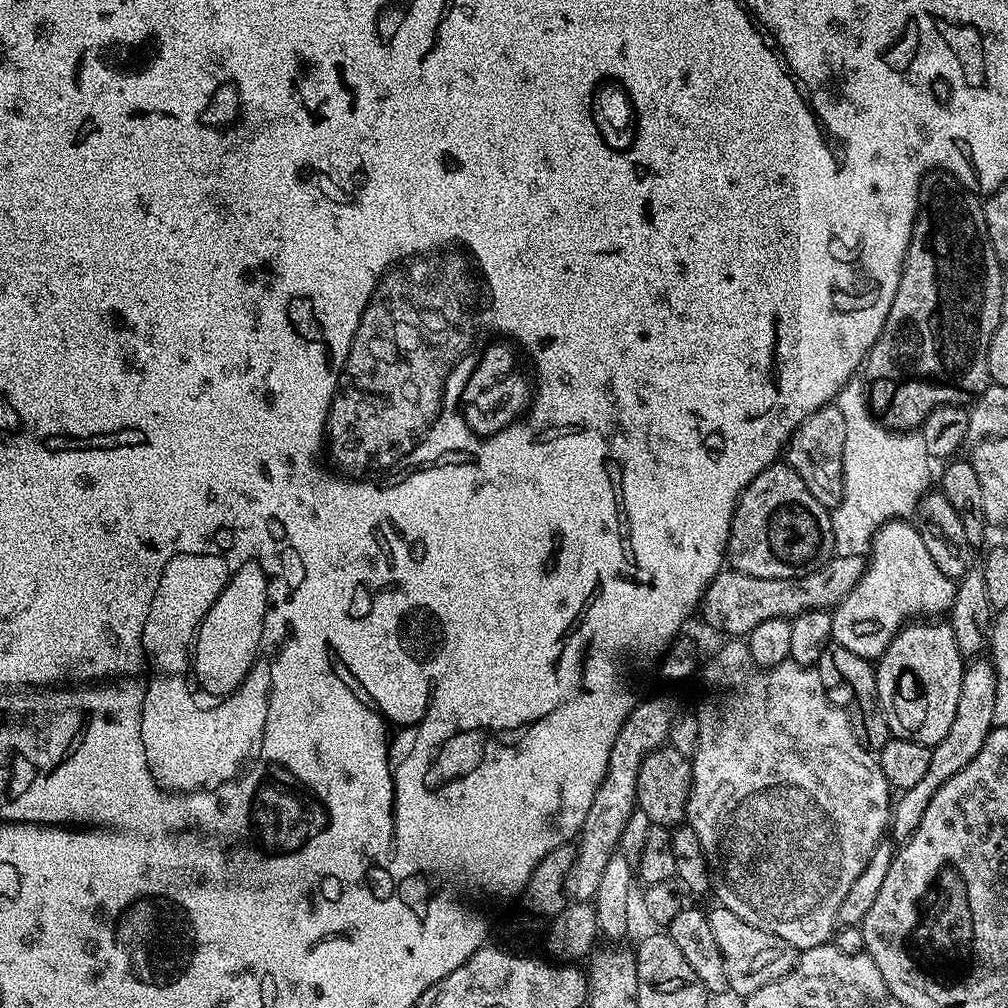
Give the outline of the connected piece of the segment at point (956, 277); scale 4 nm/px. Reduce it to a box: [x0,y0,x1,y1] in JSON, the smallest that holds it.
[862,170,1006,432]

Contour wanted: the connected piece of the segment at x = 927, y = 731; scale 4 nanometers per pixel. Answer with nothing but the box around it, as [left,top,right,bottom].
[875,622,966,745]

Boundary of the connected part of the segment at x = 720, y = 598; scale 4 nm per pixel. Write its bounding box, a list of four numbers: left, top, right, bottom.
[699,555,866,638]

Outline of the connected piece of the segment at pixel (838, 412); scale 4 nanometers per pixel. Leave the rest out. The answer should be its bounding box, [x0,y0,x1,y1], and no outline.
[786,403,846,509]

